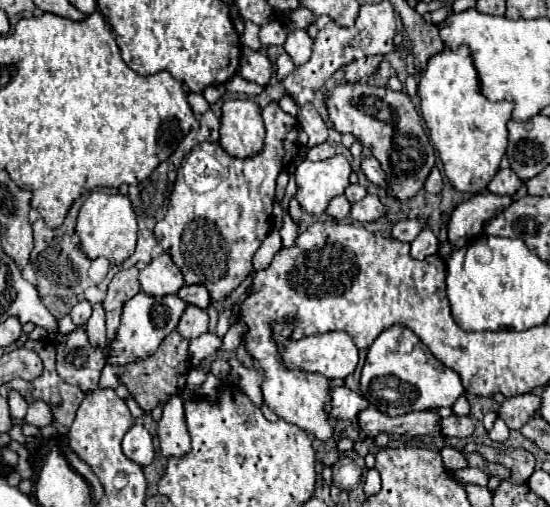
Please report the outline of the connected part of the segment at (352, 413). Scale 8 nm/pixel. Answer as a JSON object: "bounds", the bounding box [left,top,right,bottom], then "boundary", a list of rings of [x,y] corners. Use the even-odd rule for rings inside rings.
{"bounds":[327,386,369,418],"boundary":[[[341,386],[331,392],[331,404],[327,406],[327,412],[331,418],[355,418],[365,408],[369,408],[369,402],[359,392]]]}

